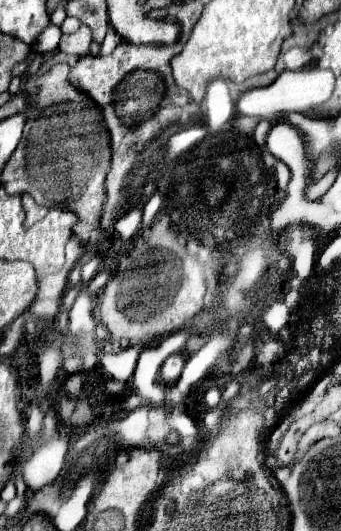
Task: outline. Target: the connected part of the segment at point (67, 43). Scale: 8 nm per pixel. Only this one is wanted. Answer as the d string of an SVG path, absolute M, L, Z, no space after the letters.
M80 25L80 29L76 33L61 36L58 50L68 53L68 55L84 57L84 55L90 55L90 43L92 43L90 27Z

